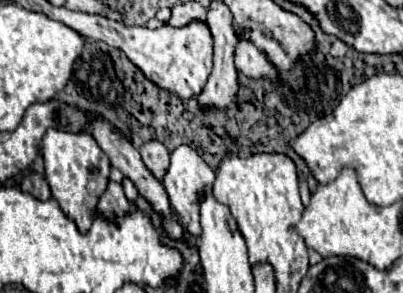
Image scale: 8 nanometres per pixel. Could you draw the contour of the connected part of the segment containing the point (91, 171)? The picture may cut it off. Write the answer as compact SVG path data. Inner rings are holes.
M47 130L43 136L43 158L45 158L45 178L49 182L53 198L59 202L61 210L65 212L67 218L71 218L79 232L85 234L91 228L91 222L95 218L97 210L97 196L103 194L109 182L109 158L99 150L97 142L89 134L71 134L71 132L61 132L61 130ZM95 178L97 180L97 194L91 196L87 192L87 182Z

